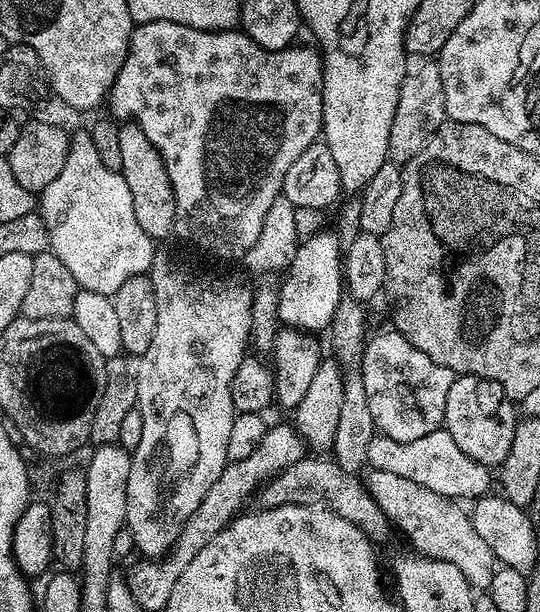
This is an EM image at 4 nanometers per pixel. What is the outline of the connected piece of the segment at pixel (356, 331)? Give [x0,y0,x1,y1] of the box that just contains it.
[329,298,377,474]

